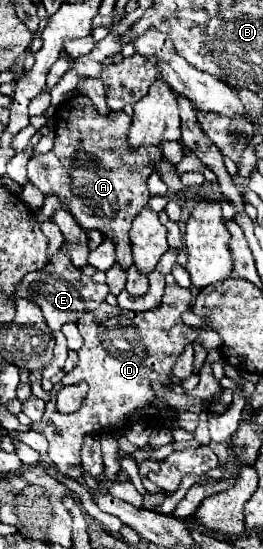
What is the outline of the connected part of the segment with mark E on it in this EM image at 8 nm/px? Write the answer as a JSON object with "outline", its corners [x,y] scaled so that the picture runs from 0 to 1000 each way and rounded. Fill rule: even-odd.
{"outline":[[[213,459],[190,481],[152,495],[114,495],[106,503],[91,503],[61,532],[61,546],[99,543],[152,554],[167,579],[198,601],[228,601],[236,590],[289,587],[319,568],[365,565],[403,546],[403,539],[411,539],[411,521],[373,517],[350,506],[319,503],[289,485],[274,485],[274,477],[259,474],[259,466],[243,466],[243,459]]]}

